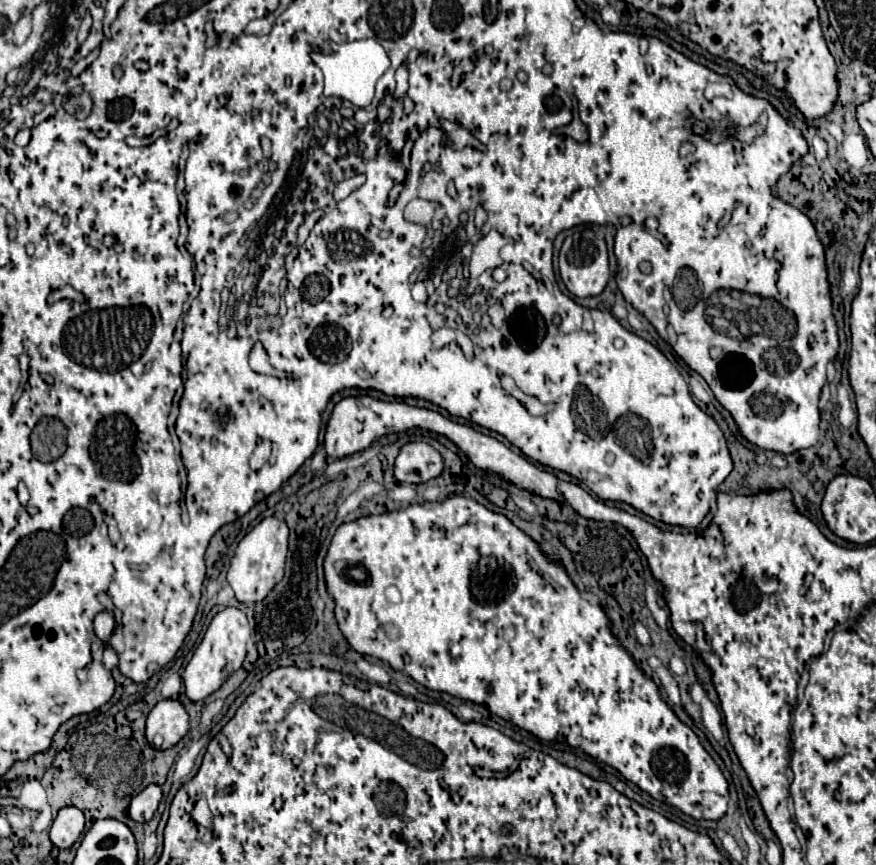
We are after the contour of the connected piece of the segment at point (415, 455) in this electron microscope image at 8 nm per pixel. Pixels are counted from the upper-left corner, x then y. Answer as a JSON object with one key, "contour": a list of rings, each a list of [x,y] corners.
{"contour":[[[408,442],[400,448],[400,454],[394,464],[394,476],[400,482],[428,482],[442,474],[444,464],[440,454],[426,442]]]}

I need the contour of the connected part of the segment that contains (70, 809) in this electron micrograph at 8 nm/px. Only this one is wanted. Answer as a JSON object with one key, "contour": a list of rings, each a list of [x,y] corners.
{"contour":[[[66,806],[58,812],[50,826],[50,840],[58,848],[70,848],[84,830],[84,814],[76,806]]]}

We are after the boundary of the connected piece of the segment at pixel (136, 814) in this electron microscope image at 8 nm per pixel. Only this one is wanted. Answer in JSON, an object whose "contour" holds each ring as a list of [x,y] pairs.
{"contour":[[[158,784],[146,786],[146,788],[130,802],[130,808],[128,808],[130,818],[136,820],[136,822],[148,822],[148,820],[154,816],[154,812],[156,812],[160,800],[162,800],[162,788],[160,788]]]}

